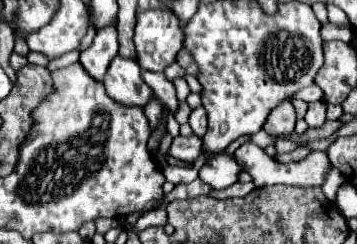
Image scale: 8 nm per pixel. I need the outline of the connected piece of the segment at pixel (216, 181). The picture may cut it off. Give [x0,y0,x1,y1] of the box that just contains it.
[200,155,240,189]

